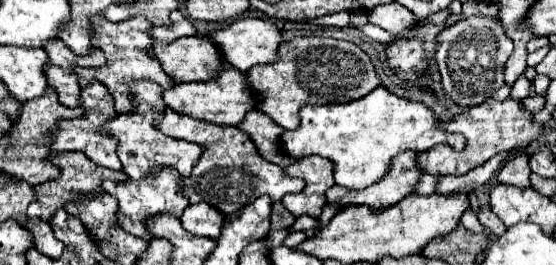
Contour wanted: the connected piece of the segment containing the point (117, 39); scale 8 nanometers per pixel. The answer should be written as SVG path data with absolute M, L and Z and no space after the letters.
M93 17L93 31L95 31L95 45L105 53L107 63L97 69L95 79L107 85L107 89L115 97L115 109L119 113L131 113L135 109L129 83L139 79L149 79L159 83L163 89L171 89L177 85L161 67L161 61L153 55L153 37L151 37L153 25L145 17L131 17L123 23L111 23L105 17Z

